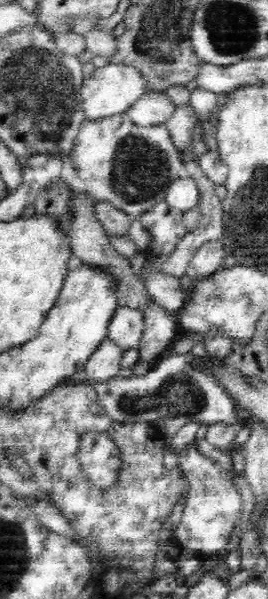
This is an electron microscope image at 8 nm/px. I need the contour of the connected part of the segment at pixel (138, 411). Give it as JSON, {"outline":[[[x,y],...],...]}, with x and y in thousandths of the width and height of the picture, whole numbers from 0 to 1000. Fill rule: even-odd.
{"outline":[[[705,583],[687,591],[638,588],[616,594],[597,593],[534,626],[347,634],[306,616],[220,634],[213,641],[265,643],[306,638],[343,643],[362,671],[429,701],[489,706],[549,703],[567,708],[590,699],[604,701],[616,706],[612,728],[634,735],[709,701],[761,698],[769,708],[795,708],[810,701],[847,701],[877,683],[869,664],[784,618],[772,604],[720,593]]]}

